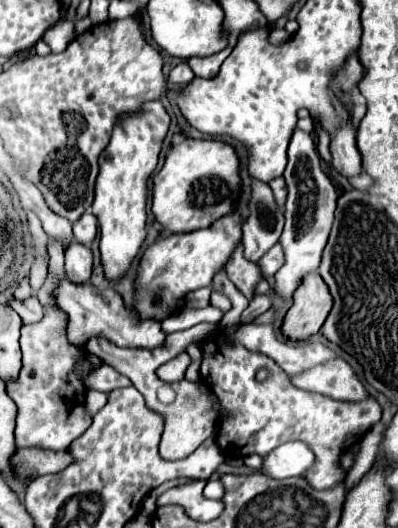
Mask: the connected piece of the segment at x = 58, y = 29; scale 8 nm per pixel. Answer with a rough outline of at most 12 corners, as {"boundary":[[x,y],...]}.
{"boundary":[[56,22],[44,34],[52,52],[62,52],[74,38],[74,24]]}

